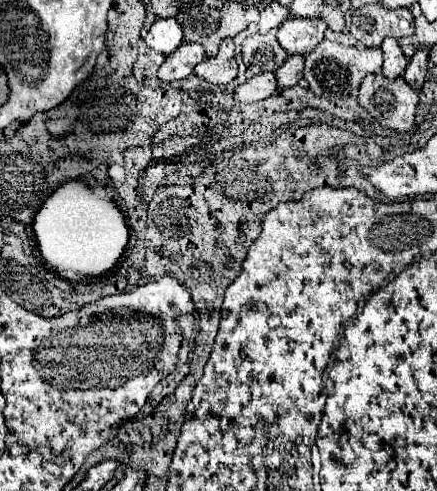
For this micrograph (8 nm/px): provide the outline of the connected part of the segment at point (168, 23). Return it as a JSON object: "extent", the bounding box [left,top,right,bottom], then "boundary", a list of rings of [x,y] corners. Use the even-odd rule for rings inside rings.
{"extent":[145,17,183,55],"boundary":[[[173,17],[157,19],[145,37],[145,43],[163,55],[171,55],[181,45],[181,41],[183,41],[183,31]]]}

